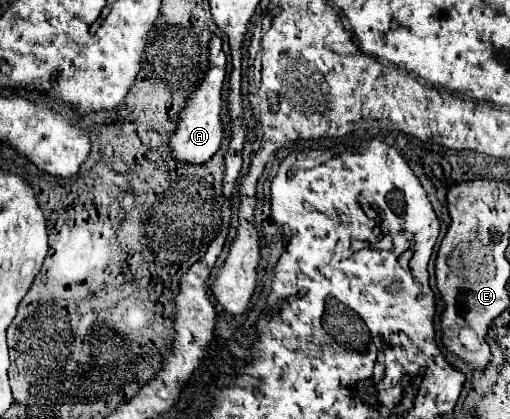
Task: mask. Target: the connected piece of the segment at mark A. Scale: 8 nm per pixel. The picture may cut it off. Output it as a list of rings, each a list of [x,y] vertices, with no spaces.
[[[213,36],[209,42],[209,72],[205,74],[201,86],[187,100],[183,112],[179,114],[179,126],[175,128],[169,140],[169,146],[177,160],[189,164],[203,164],[209,158],[213,158],[213,154],[221,148],[221,142],[225,138],[223,120],[221,120],[221,112],[223,112],[221,92],[225,82],[225,70],[227,70],[227,56],[223,52],[223,40],[219,36]]]

